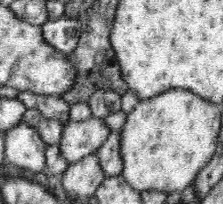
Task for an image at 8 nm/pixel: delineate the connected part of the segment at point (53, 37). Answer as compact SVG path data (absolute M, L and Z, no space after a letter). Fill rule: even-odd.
M63 16L42 24L42 33L46 43L57 51L73 53L80 39L80 24L73 18Z

